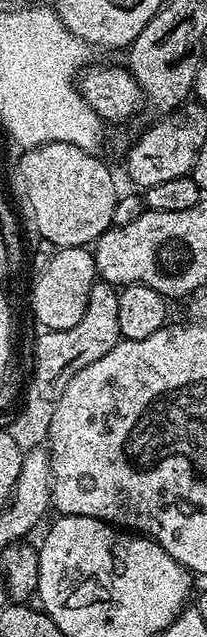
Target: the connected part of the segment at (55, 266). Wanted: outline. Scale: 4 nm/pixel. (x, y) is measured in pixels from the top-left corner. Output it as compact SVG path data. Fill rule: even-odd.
M89 248L58 249L42 269L30 293L30 309L43 330L76 327L88 307L88 295L96 280L94 255Z

